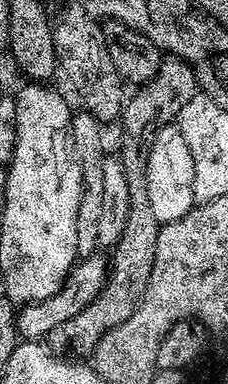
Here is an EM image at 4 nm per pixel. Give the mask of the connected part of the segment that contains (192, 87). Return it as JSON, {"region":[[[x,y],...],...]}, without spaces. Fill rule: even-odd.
{"region":[[[174,58],[162,61],[155,77],[148,84],[140,84],[135,92],[126,97],[123,105],[121,125],[123,137],[119,144],[123,149],[117,152],[123,164],[125,178],[129,184],[129,218],[125,220],[125,230],[121,230],[121,238],[109,252],[109,271],[107,283],[89,302],[86,314],[75,316],[69,322],[57,326],[57,330],[49,333],[45,340],[52,349],[87,348],[94,349],[95,344],[113,326],[119,326],[137,310],[141,298],[145,298],[145,290],[149,286],[149,278],[153,274],[155,261],[155,243],[161,225],[153,218],[153,210],[149,203],[149,186],[147,185],[147,167],[149,166],[149,150],[153,146],[153,138],[178,117],[180,110],[189,102],[189,98],[197,95],[195,74],[186,63]]]}

